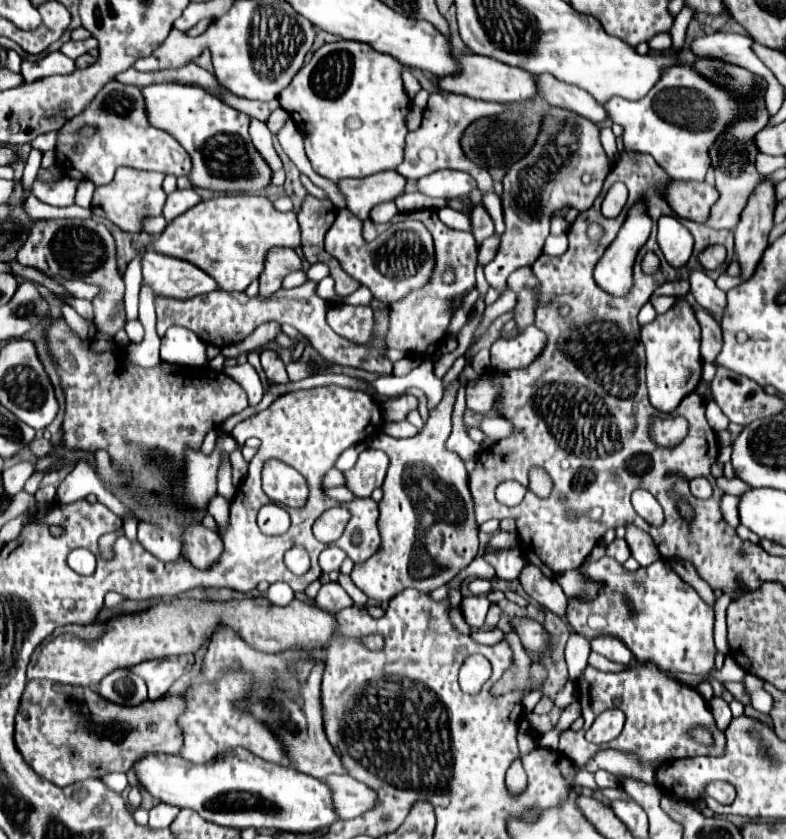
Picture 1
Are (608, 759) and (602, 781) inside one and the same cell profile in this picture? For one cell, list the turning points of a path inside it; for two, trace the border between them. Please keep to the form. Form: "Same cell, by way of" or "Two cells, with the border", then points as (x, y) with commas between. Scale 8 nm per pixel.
Two cells, with the border (594, 773), (598, 772), (599, 770), (608, 770), (609, 772), (615, 774), (615, 776), (620, 777)

